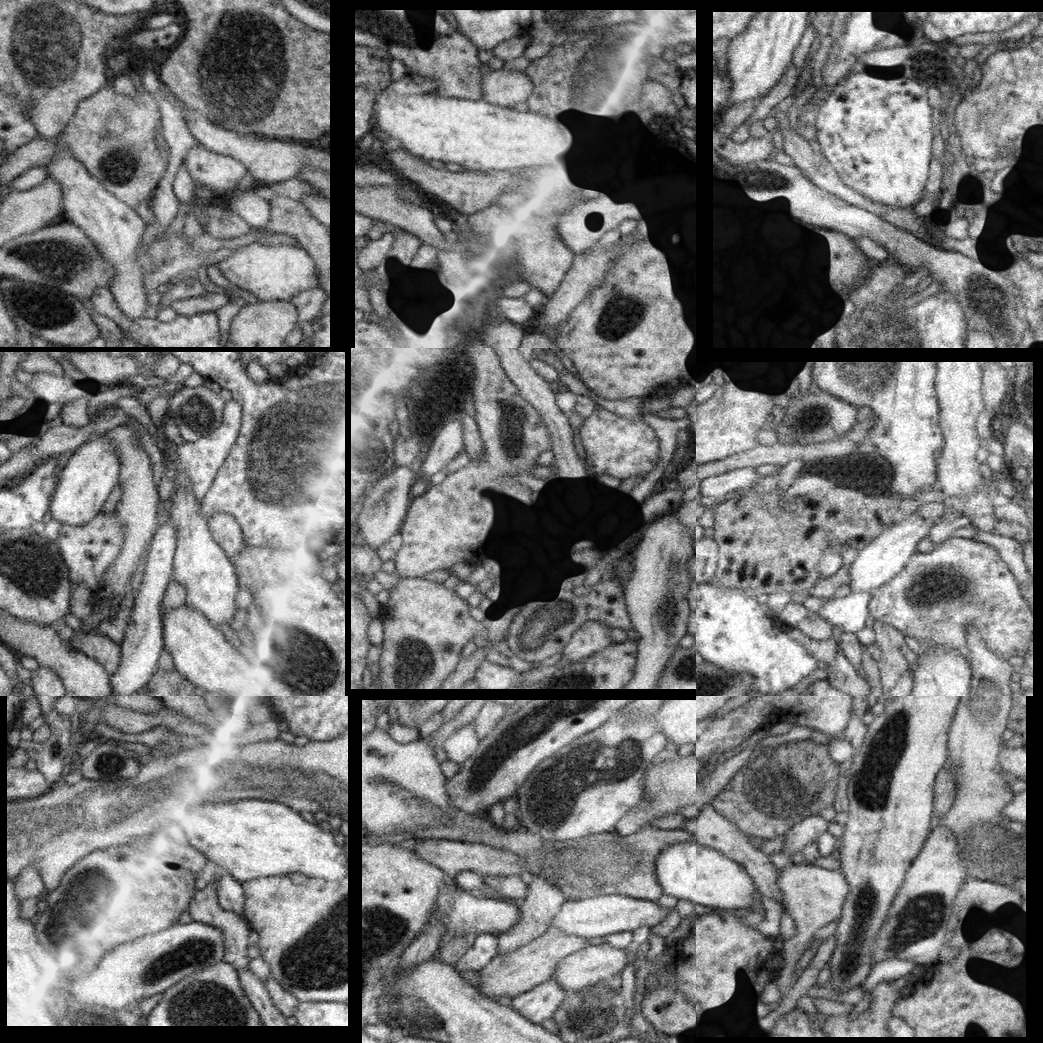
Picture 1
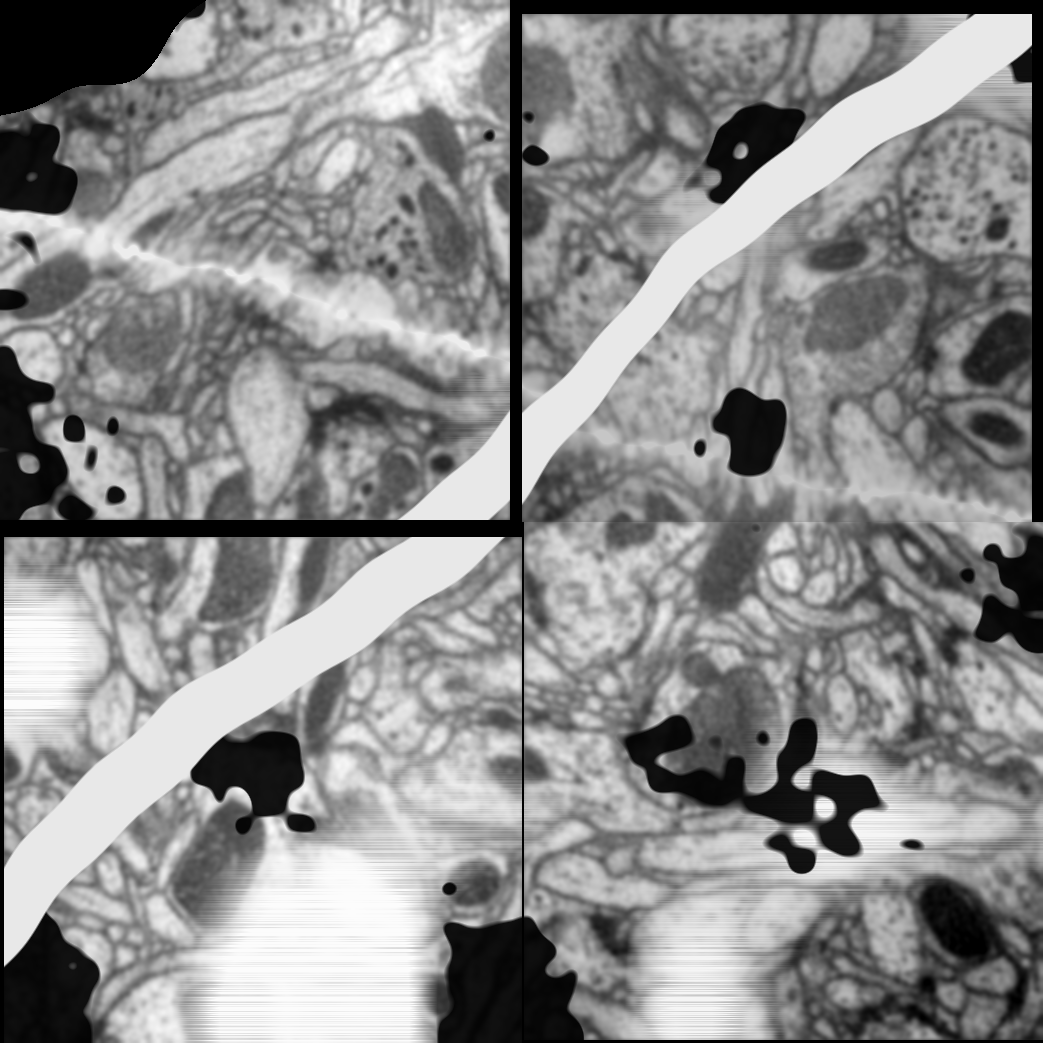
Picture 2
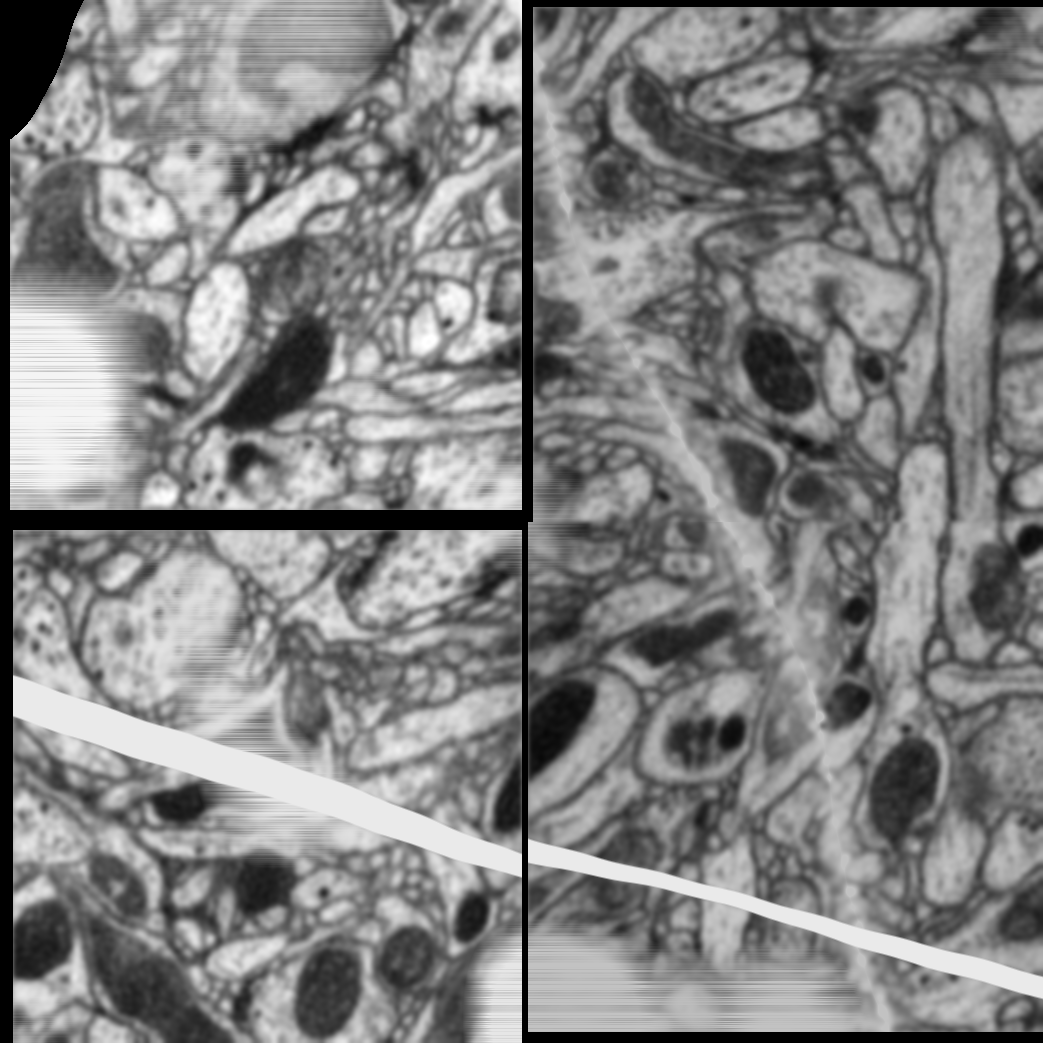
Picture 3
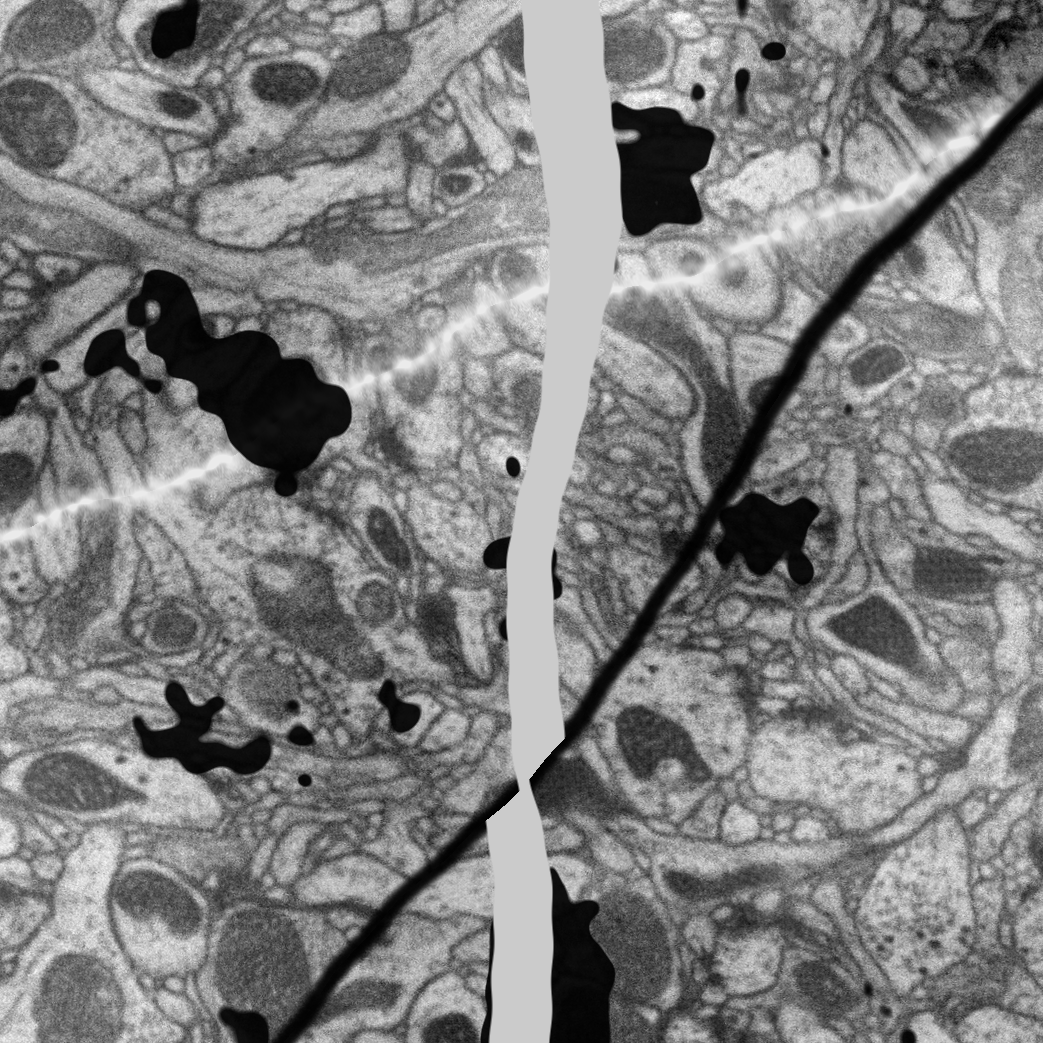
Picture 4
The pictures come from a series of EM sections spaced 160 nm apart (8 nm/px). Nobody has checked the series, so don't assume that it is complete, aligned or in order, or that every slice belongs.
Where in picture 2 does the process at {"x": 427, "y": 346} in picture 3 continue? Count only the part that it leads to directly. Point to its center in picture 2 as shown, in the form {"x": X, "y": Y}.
{"x": 785, "y": 536}

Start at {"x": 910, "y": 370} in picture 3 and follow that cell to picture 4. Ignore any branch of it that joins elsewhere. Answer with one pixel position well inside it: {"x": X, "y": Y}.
{"x": 66, "y": 369}

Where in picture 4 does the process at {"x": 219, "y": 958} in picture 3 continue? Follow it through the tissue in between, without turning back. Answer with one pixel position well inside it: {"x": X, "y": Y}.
{"x": 950, "y": 508}

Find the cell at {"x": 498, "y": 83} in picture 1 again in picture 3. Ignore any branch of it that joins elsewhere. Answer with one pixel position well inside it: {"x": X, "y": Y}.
{"x": 170, "y": 267}

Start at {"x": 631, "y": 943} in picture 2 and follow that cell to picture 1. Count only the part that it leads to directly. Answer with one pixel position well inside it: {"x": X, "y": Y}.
{"x": 89, "y": 550}

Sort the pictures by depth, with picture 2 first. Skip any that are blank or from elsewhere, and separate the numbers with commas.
2, 1, 4, 3

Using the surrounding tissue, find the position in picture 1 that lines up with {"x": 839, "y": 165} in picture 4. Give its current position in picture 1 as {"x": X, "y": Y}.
{"x": 797, "y": 893}

